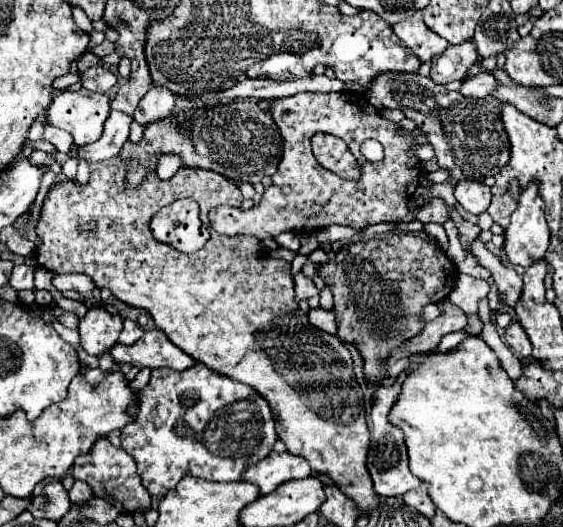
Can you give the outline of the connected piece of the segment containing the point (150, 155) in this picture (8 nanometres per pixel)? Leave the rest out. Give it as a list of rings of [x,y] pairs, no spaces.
[[[234,100],[228,104],[194,108],[176,116],[168,116],[162,122],[146,126],[144,138],[138,144],[126,142],[120,156],[130,168],[126,184],[134,188],[148,172],[148,164],[156,166],[160,154],[180,154],[184,166],[206,168],[218,172],[230,180],[256,184],[264,174],[272,176],[280,164],[282,136],[272,116],[258,108],[254,100]]]

